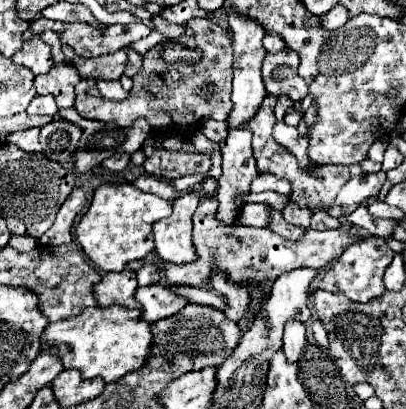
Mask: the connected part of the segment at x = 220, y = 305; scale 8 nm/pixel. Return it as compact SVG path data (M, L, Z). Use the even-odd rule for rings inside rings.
M172 287L170 291L176 291L178 295L186 297L192 303L206 303L206 305L216 305L216 309L224 309L224 301L220 295L208 289L192 289L192 287Z

